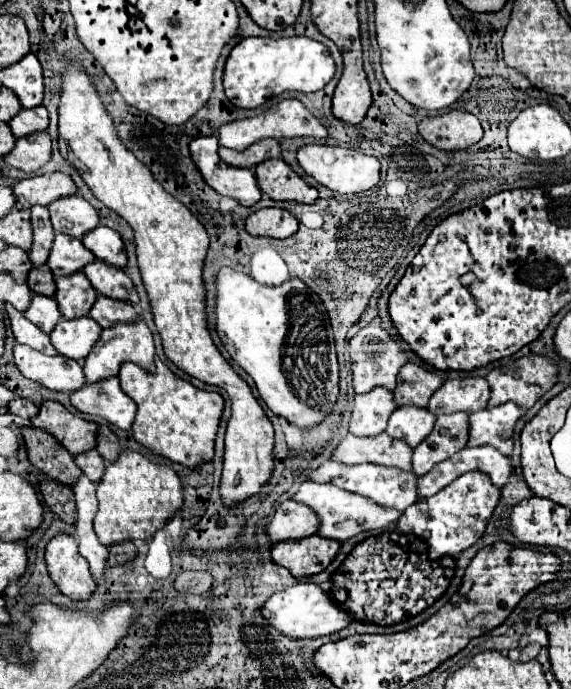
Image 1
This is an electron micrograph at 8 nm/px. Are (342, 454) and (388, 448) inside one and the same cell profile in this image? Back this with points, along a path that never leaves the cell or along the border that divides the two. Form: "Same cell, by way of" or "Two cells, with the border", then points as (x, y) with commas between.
Same cell, by way of (365, 447)

